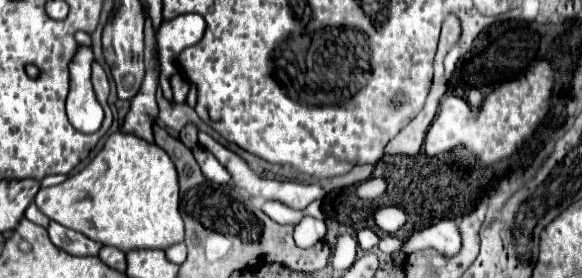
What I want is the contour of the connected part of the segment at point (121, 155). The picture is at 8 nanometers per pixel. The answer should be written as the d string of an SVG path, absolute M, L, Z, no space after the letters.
M122 131L112 133L102 151L80 173L56 187L40 189L34 203L48 219L124 253L132 249L166 249L184 241L178 177L168 153Z

